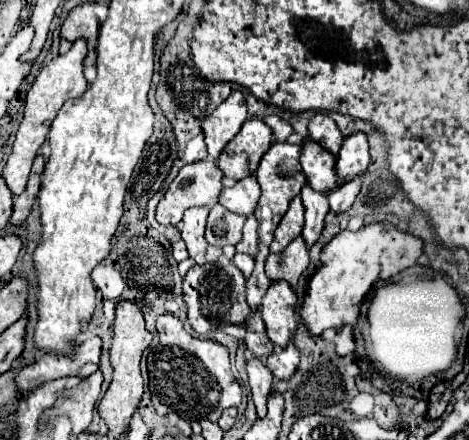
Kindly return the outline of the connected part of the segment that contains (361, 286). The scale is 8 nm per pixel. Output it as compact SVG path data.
M369 224L357 232L343 230L321 250L321 260L307 284L303 304L299 306L301 322L307 326L311 338L319 338L329 328L355 326L359 306L371 286L379 280L389 280L397 272L415 266L423 254L423 240L397 230L391 224Z

